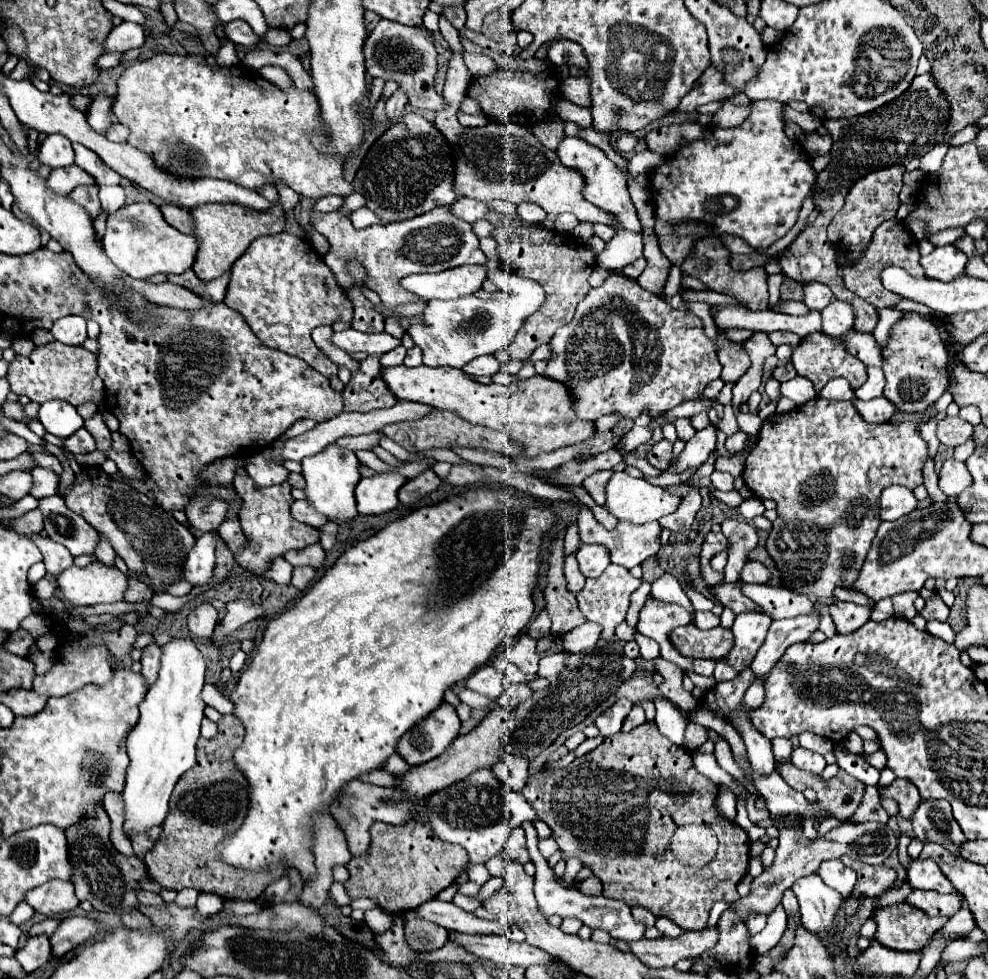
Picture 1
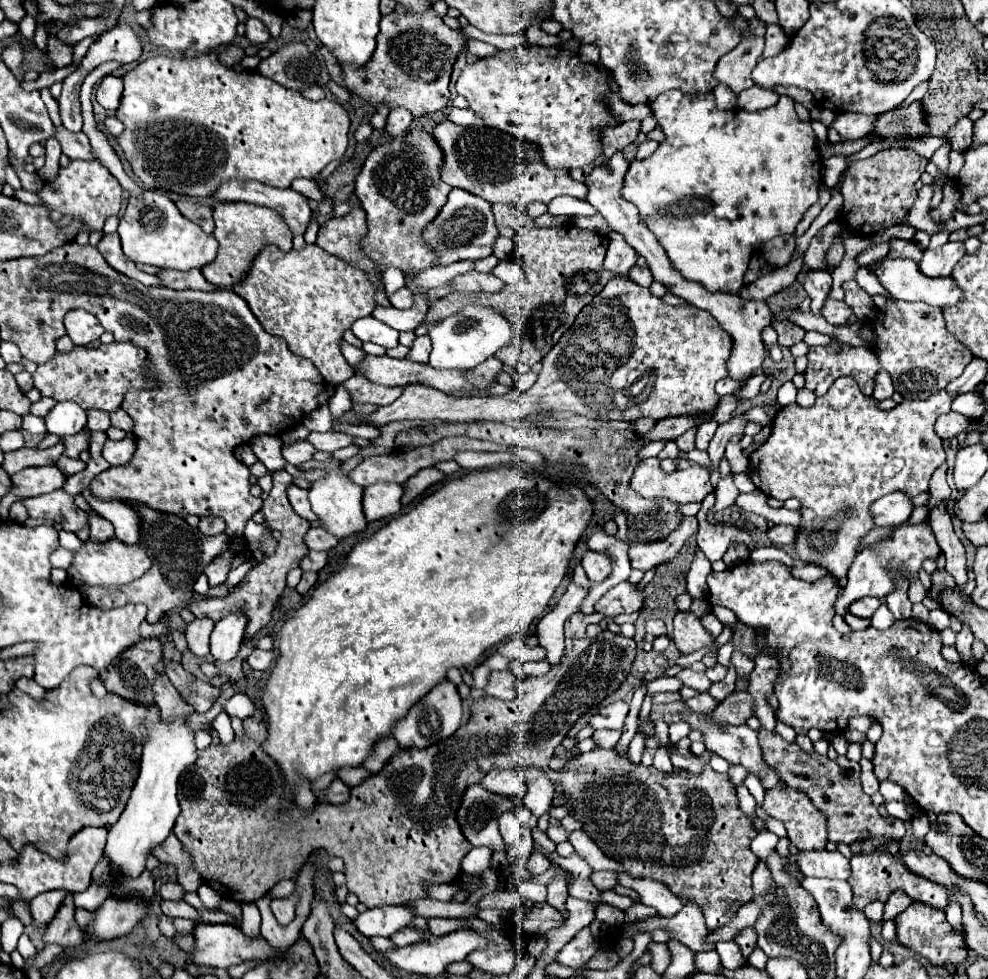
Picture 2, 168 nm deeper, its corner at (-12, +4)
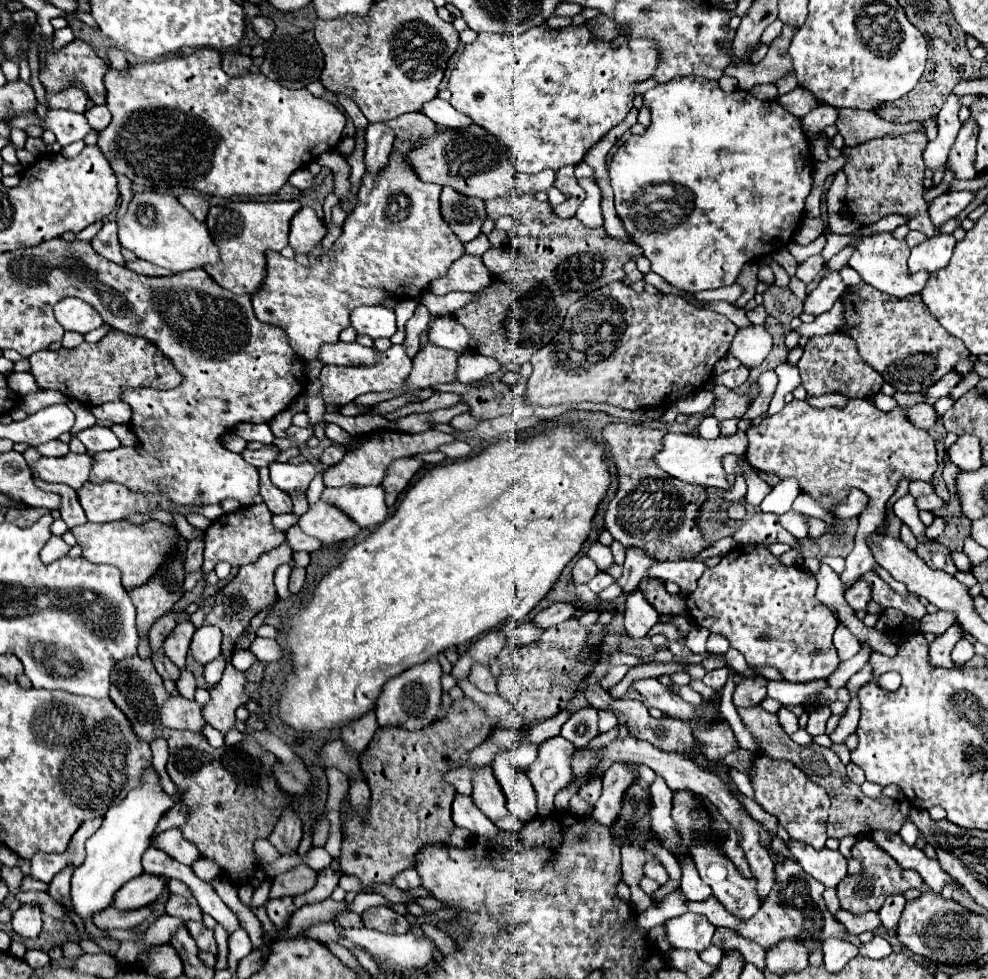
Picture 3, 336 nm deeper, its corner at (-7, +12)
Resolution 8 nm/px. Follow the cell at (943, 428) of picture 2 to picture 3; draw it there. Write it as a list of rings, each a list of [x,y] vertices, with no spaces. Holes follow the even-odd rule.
[[[931,404],[911,406],[907,410],[907,418],[911,420],[911,424],[915,424],[915,428],[923,428],[923,430],[933,428],[935,422],[937,422],[937,414],[935,414],[935,410],[933,410]]]

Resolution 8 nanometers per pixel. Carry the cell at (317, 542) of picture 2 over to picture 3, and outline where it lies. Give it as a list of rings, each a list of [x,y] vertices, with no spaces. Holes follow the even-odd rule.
[[[291,526],[285,536],[287,536],[287,544],[289,544],[289,548],[291,548],[293,552],[301,552],[301,550],[305,550],[305,552],[315,552],[315,550],[321,548],[321,542],[319,542],[319,540],[303,534],[297,526]]]

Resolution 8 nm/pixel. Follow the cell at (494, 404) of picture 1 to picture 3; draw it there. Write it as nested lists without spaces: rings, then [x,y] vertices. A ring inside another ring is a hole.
[[[357,342],[345,344],[323,344],[319,348],[319,360],[323,364],[337,364],[337,366],[361,366],[361,364],[375,364],[379,360],[379,352],[375,348],[365,348]]]

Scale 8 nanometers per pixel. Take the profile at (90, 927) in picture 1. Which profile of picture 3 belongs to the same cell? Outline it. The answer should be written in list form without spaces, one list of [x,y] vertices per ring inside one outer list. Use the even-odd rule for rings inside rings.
[[[141,874],[133,880],[129,880],[115,896],[115,902],[119,910],[135,910],[151,904],[157,900],[157,896],[167,886],[167,878],[155,876],[155,874]]]

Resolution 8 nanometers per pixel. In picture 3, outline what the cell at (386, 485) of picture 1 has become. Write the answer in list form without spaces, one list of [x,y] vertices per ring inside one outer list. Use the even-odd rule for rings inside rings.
[[[381,486],[323,488],[321,500],[343,510],[361,528],[379,526],[387,516],[385,492]]]

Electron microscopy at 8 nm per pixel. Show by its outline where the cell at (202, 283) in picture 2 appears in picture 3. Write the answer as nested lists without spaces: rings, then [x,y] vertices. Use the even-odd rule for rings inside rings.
[[[133,260],[133,262],[125,262],[125,266],[137,274],[143,274],[143,276],[171,276],[173,272],[167,270],[167,268],[161,268],[161,266],[155,266],[151,262],[145,262],[145,260]]]

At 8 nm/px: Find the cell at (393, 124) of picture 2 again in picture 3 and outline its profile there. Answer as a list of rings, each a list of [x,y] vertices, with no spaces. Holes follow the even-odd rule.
[[[383,122],[371,124],[365,132],[365,170],[367,174],[375,176],[377,172],[381,172],[387,162],[389,162],[389,154],[391,154],[391,146],[393,146],[393,132],[389,126],[385,126]]]

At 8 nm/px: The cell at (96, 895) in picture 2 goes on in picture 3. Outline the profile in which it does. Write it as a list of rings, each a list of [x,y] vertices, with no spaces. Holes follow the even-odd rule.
[[[147,772],[143,776],[143,784],[131,790],[119,806],[105,814],[103,826],[87,840],[85,862],[75,868],[71,876],[71,910],[81,920],[91,920],[97,912],[105,910],[113,902],[117,890],[143,872],[141,856],[151,844],[151,834],[159,818],[173,804],[175,800],[161,788],[159,776],[155,772]]]

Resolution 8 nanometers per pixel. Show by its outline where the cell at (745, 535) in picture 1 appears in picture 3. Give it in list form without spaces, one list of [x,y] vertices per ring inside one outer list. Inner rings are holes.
[[[789,510],[787,514],[783,514],[781,516],[781,526],[785,528],[785,530],[789,530],[795,538],[805,538],[807,536],[807,532],[809,532],[809,526],[807,526],[807,520],[805,520],[805,516],[803,514],[799,514],[799,512],[795,512],[795,510]]]

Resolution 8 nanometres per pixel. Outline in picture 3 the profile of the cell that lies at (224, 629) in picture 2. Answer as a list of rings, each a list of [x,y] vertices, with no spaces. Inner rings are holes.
[[[201,626],[195,630],[193,640],[191,640],[191,654],[195,662],[199,664],[209,664],[221,654],[221,630],[217,626]]]

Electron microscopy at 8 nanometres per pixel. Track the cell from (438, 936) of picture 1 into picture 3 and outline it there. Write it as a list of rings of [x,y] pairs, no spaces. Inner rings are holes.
[[[375,906],[375,908],[367,908],[361,914],[363,926],[365,928],[373,928],[385,934],[405,934],[409,930],[409,922],[405,920],[405,916],[393,912],[387,906]]]

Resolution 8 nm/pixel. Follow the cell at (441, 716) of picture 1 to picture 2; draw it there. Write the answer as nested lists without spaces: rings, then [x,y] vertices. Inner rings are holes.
[[[450,680],[440,682],[432,692],[428,692],[410,712],[406,718],[398,720],[392,736],[398,740],[402,748],[428,748],[432,744],[438,744],[440,740],[446,740],[462,726],[462,698],[458,696],[456,686]]]

